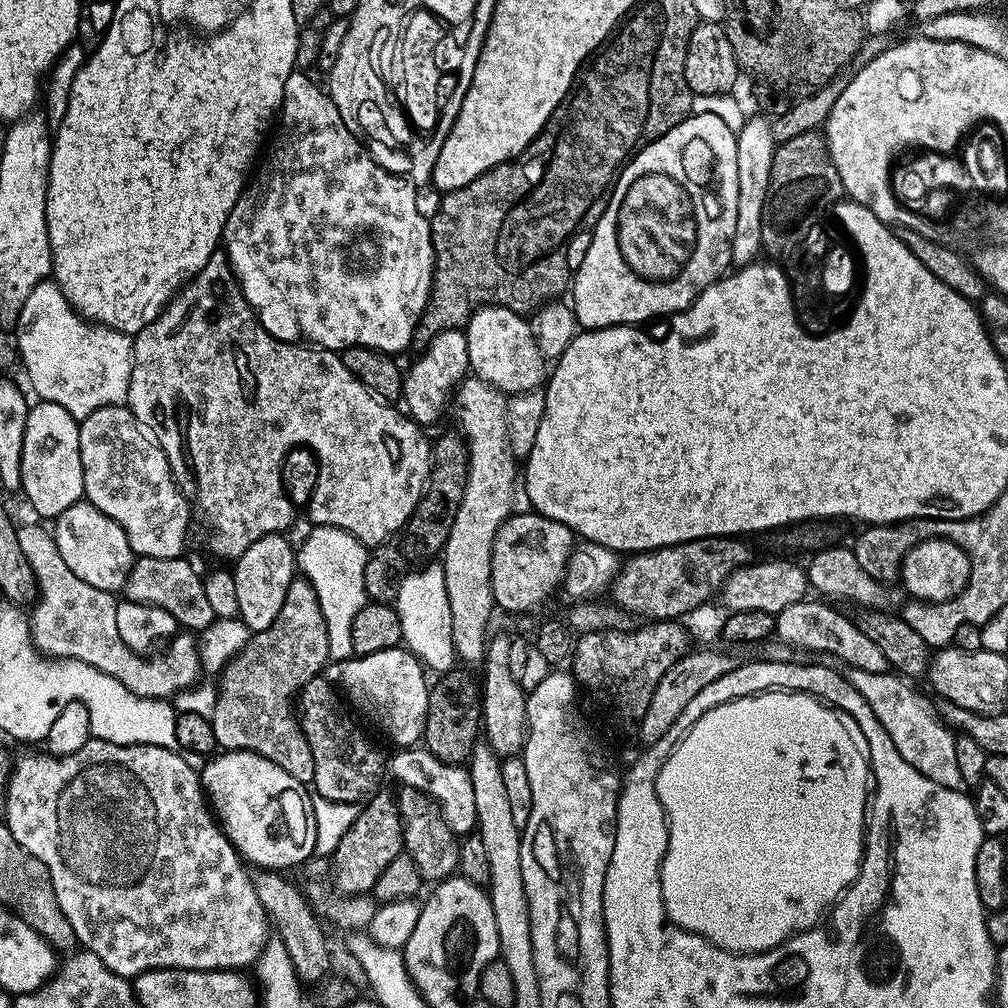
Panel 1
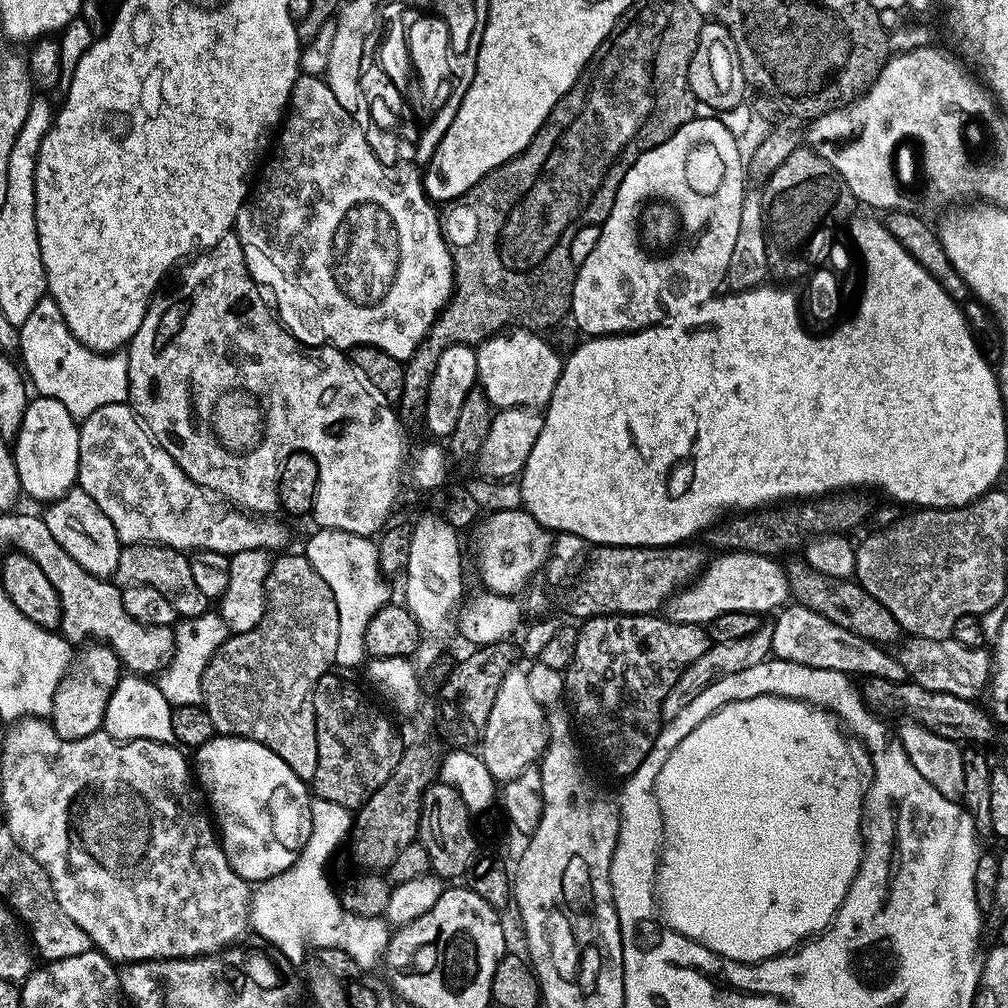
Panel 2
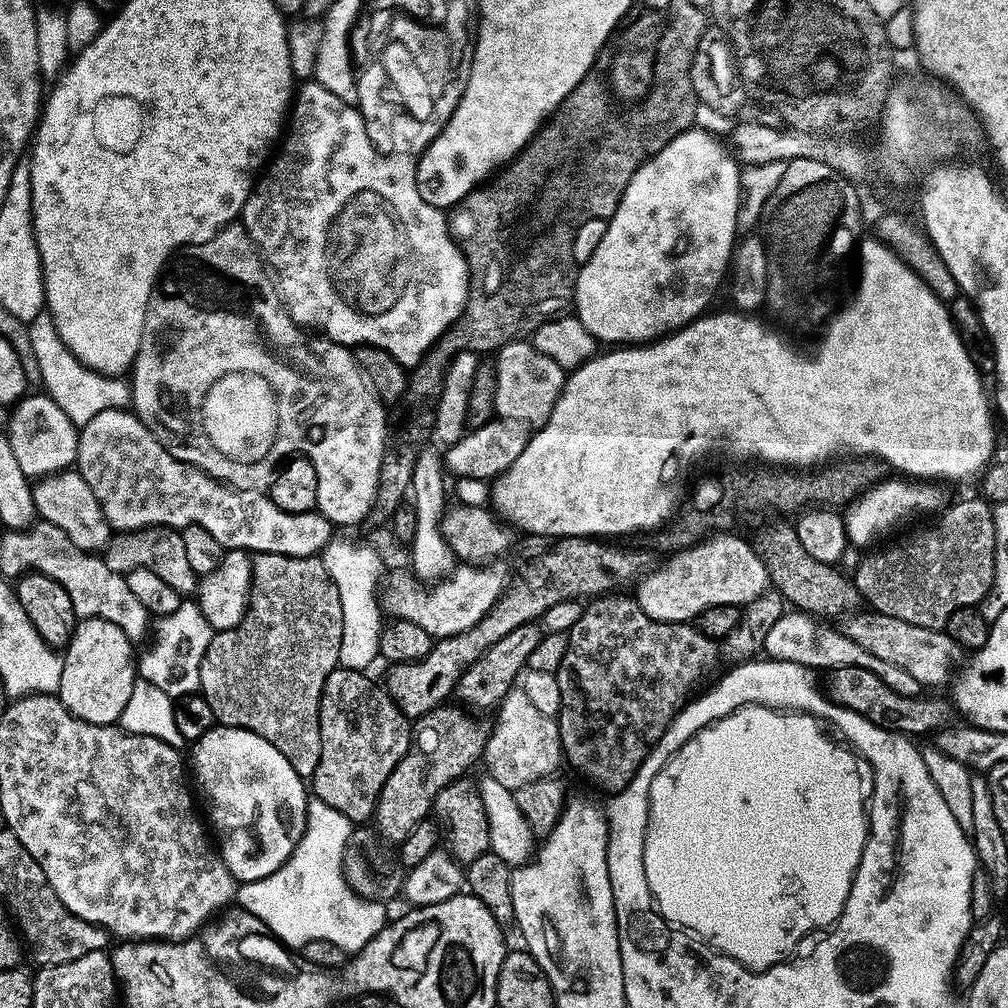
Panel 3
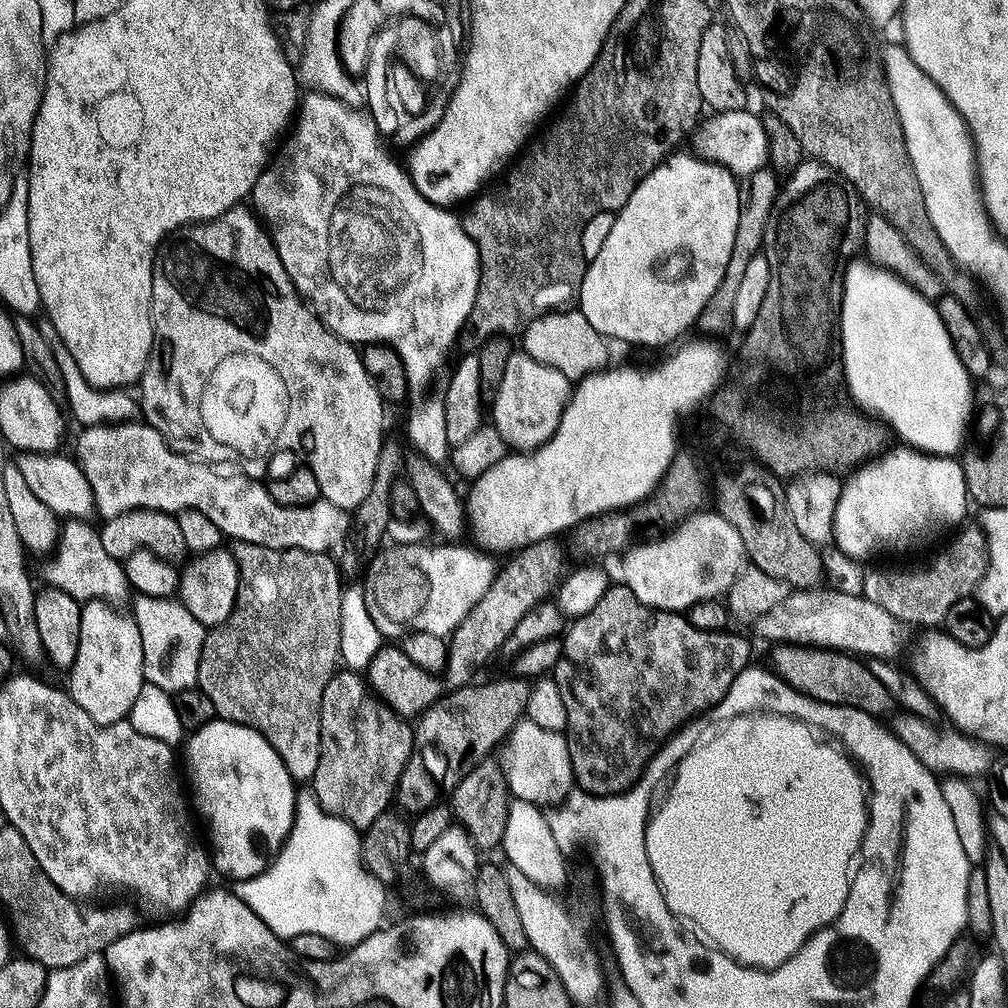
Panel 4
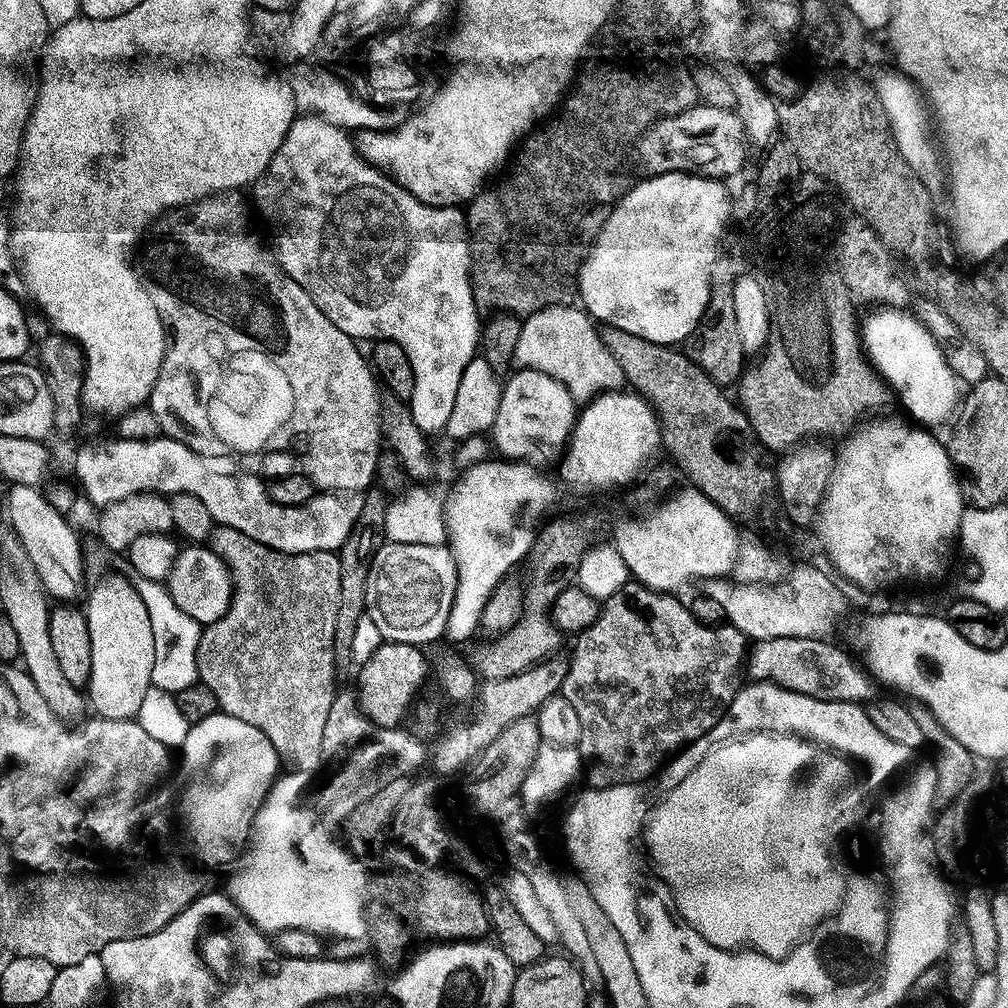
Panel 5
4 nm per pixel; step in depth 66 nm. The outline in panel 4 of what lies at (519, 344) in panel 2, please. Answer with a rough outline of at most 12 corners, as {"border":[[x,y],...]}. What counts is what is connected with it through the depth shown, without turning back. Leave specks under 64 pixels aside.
{"border":[[513,351],[490,402],[509,449],[541,448],[572,390],[554,366]]}

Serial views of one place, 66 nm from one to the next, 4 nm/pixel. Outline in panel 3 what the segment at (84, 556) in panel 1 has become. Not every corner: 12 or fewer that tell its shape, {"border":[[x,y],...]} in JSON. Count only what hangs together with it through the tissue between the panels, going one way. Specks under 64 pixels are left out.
{"border":[[75,469],[33,485],[36,513],[84,552],[112,537]]}

